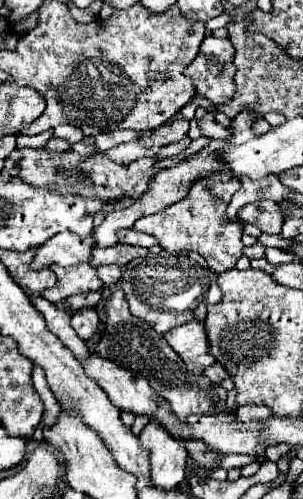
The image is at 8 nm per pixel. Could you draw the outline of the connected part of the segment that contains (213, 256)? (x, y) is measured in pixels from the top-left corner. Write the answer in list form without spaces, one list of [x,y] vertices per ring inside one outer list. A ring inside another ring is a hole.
[[[215,176],[215,180],[199,180],[193,184],[189,196],[179,202],[173,204],[157,214],[151,216],[143,216],[139,218],[131,228],[137,232],[145,232],[157,238],[159,246],[163,246],[163,250],[171,250],[171,252],[179,252],[179,250],[193,250],[197,254],[201,254],[209,268],[217,274],[225,272],[225,270],[233,270],[235,262],[243,256],[243,222],[241,220],[227,220],[225,210],[227,204],[231,200],[231,196],[241,188],[241,180],[219,180],[219,176]]]

